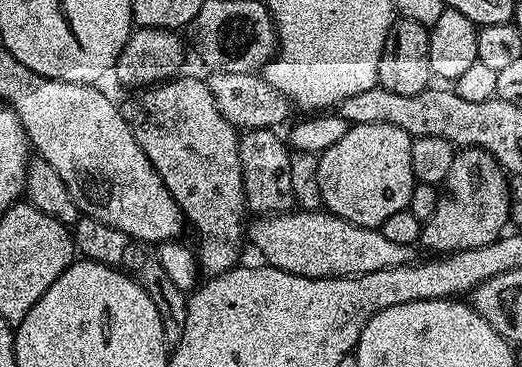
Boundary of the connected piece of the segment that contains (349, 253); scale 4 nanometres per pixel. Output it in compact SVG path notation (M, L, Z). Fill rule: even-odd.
M303 209L287 211L273 215L258 215L249 222L248 241L258 248L258 253L265 264L292 275L305 277L355 277L372 271L384 271L392 267L409 265L415 260L415 246L404 243L392 243L381 231L381 228L369 229L360 227L348 219L338 217L335 213L322 209Z

